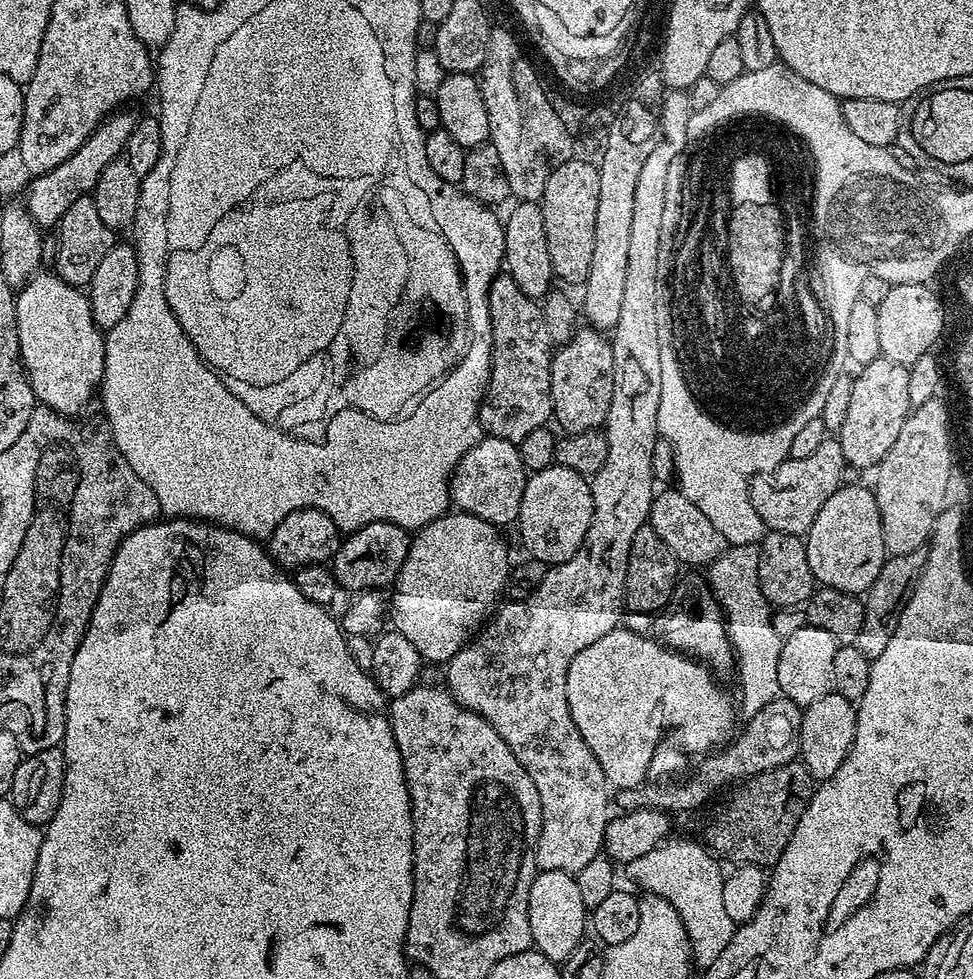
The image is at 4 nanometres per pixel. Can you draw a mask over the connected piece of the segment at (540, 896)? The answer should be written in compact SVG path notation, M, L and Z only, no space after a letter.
M548 866L537 871L530 886L528 917L535 951L563 962L586 936L586 909L582 906L575 875L560 866Z

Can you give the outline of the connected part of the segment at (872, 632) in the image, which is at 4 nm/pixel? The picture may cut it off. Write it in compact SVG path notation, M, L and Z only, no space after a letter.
M927 547L910 550L910 554L889 555L885 559L882 570L878 570L878 578L874 578L874 582L868 587L867 592L863 593L862 630L858 634L855 645L858 650L862 650L862 654L866 654L868 660L876 660L878 654L882 654L882 650L886 650L886 646L898 626L902 610L908 605L918 586L920 575L927 561Z

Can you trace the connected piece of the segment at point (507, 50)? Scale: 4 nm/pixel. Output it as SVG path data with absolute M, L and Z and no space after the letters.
M500 26L493 27L488 61L479 77L486 114L490 118L490 143L498 150L511 195L517 201L539 202L544 198L546 178L550 178L554 168L569 160L569 144L564 128L560 128L560 120L552 116L552 108L544 104L536 80L532 80L532 67L529 61L524 61L511 34Z

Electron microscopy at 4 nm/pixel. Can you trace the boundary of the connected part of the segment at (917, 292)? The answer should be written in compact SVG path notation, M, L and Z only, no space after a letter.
M893 284L878 308L881 357L899 364L913 364L929 355L944 332L944 308L928 284Z

